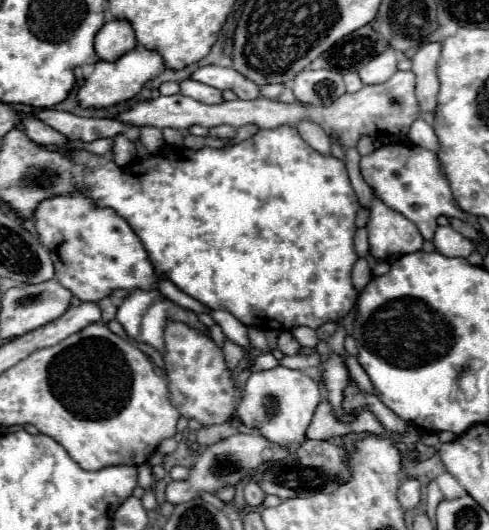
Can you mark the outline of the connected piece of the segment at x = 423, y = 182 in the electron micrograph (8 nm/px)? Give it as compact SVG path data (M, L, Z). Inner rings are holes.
M389 143L375 149L369 155L363 155L359 161L359 169L365 183L373 189L375 197L379 197L389 209L413 221L419 233L423 235L423 239L427 241L433 239L439 215L467 221L466 213L455 207L449 183L445 175L439 171L439 161L435 153L429 149L417 145L405 145L405 143Z

